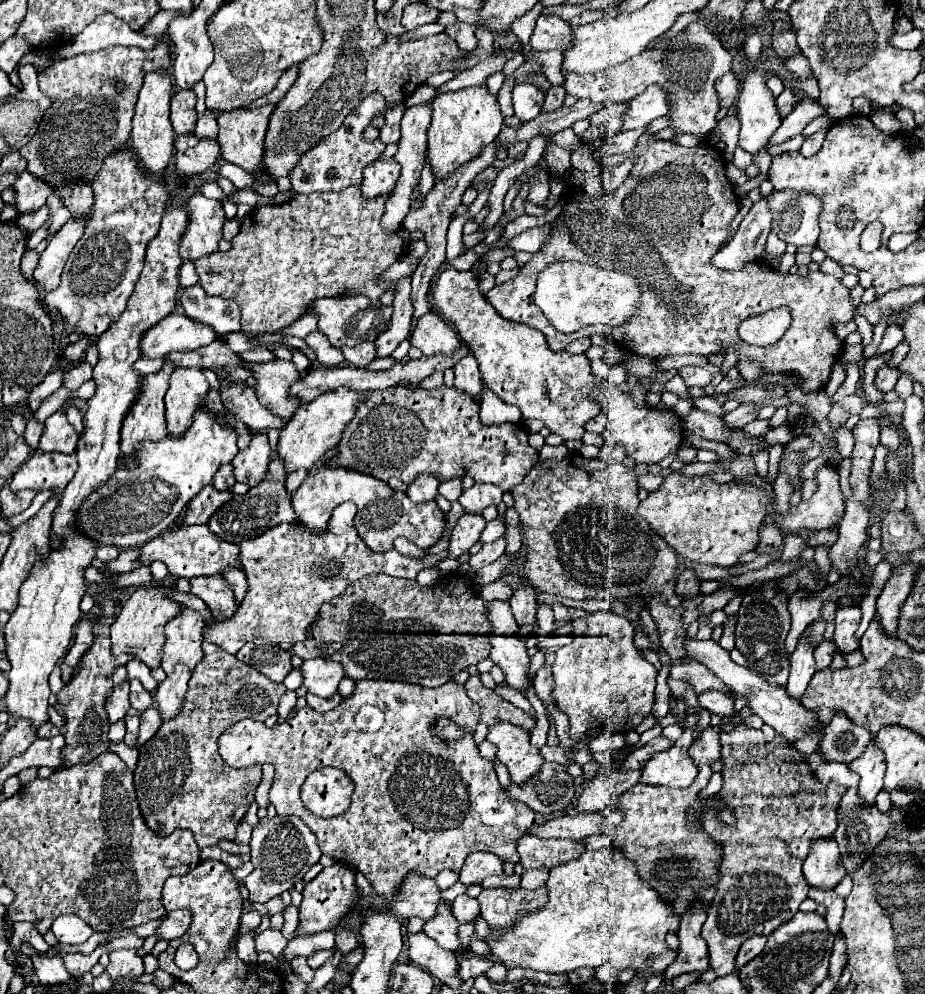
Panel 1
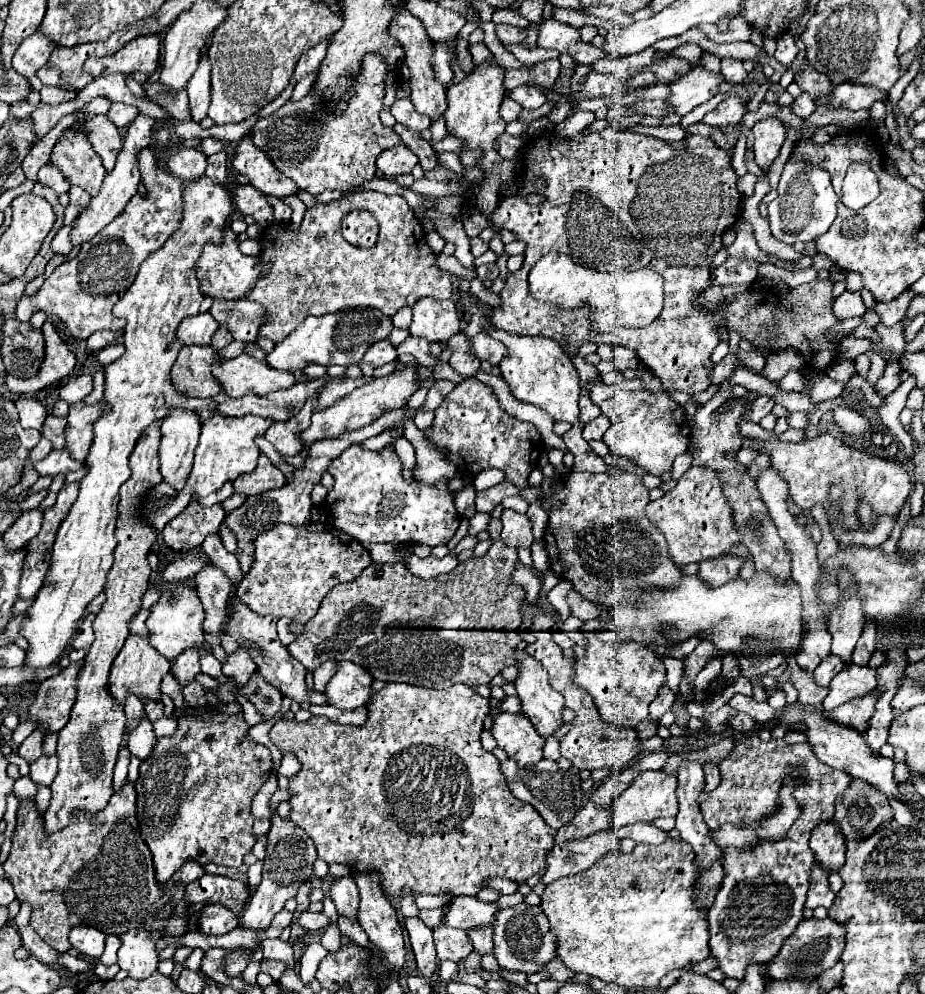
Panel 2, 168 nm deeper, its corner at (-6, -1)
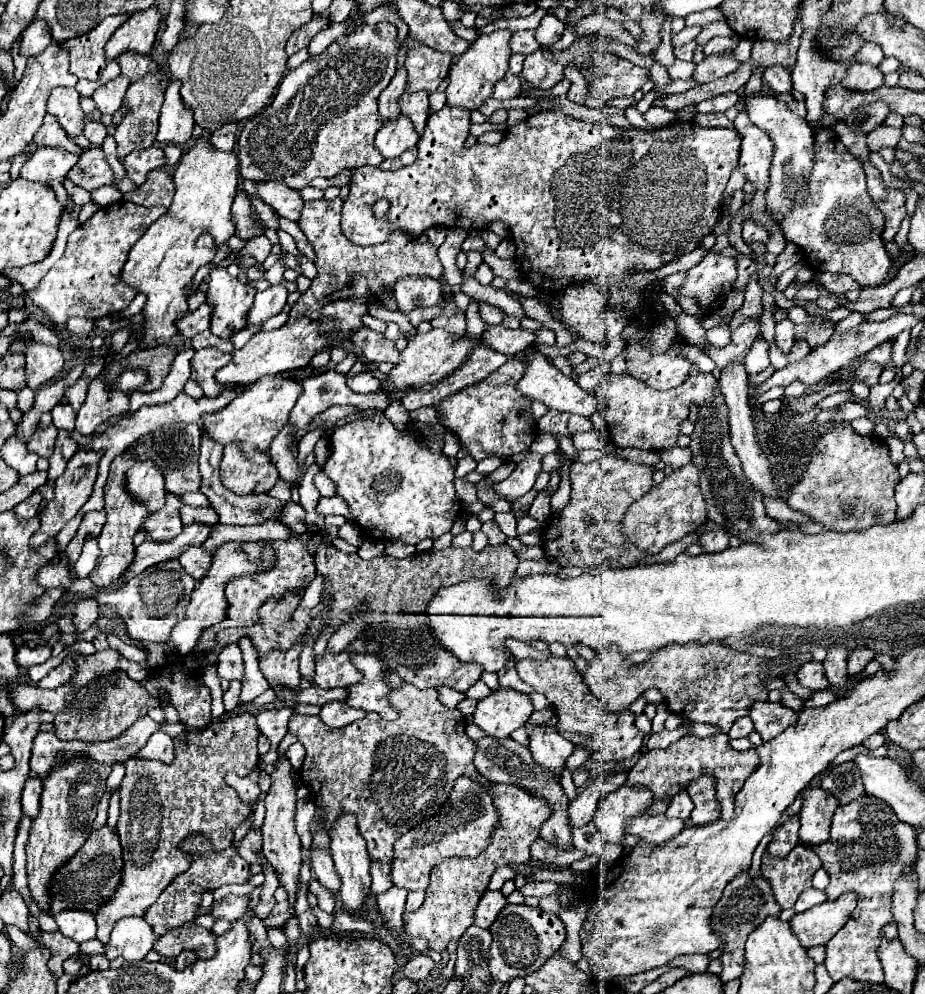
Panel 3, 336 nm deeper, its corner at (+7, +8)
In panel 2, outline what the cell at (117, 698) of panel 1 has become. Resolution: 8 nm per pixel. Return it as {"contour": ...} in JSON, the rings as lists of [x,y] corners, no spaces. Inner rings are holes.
{"contour":[[[143,719],[139,723],[139,727],[129,733],[129,751],[131,751],[131,755],[135,755],[137,759],[143,761],[153,751],[153,745],[157,745],[153,725],[149,723],[149,719]]]}

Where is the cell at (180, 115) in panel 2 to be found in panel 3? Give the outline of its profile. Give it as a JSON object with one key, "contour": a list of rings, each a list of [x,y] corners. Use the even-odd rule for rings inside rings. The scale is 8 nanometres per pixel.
{"contour":[[[126,52],[124,56],[116,58],[116,62],[118,62],[120,68],[122,68],[122,76],[130,78],[132,82],[134,82],[136,78],[142,78],[146,72],[148,72],[148,74],[156,74],[156,76],[160,74],[158,64],[156,64],[154,60],[148,60],[148,58],[144,58],[144,56],[136,56],[136,54],[132,54],[132,52]]]}

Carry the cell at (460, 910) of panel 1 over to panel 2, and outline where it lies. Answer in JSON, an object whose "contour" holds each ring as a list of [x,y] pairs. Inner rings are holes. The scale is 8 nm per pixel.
{"contour":[[[473,929],[469,931],[469,939],[473,943],[473,951],[479,953],[481,957],[493,951],[493,929]]]}

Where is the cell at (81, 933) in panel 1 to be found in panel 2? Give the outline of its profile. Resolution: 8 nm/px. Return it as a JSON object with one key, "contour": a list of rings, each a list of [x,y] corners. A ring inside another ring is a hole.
{"contour":[[[87,925],[73,927],[69,933],[69,941],[75,949],[79,949],[81,953],[95,957],[95,959],[101,957],[103,949],[105,949],[105,933],[101,933],[99,929],[87,927]]]}

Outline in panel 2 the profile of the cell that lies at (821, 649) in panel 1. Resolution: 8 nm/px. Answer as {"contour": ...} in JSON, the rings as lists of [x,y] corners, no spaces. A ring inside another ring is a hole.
{"contour":[[[829,655],[825,661],[821,661],[821,665],[813,671],[813,679],[817,681],[817,685],[821,687],[829,687],[829,681],[843,669],[843,663],[839,657]]]}

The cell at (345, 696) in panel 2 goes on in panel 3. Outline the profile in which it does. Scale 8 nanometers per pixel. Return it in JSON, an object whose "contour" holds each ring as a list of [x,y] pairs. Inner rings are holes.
{"contour":[[[350,654],[350,662],[362,674],[358,684],[346,686],[348,698],[346,704],[352,708],[360,708],[364,712],[378,712],[384,720],[394,720],[396,710],[388,704],[388,686],[384,684],[386,670],[372,654]]]}

